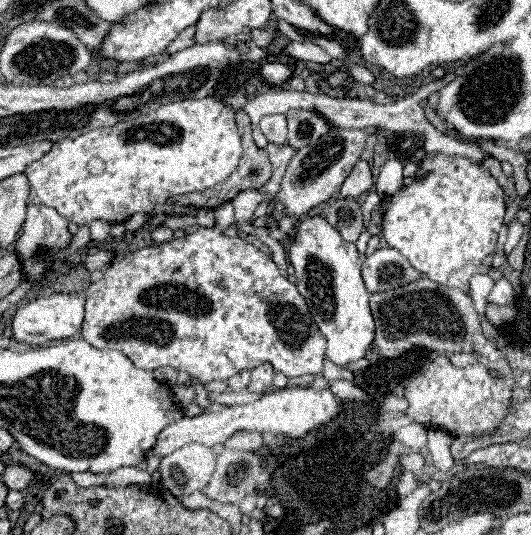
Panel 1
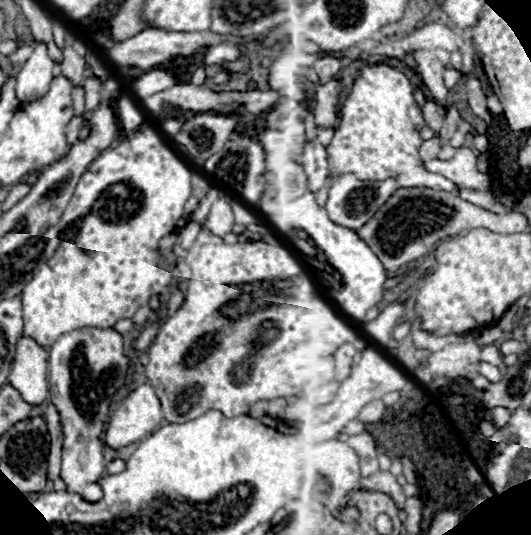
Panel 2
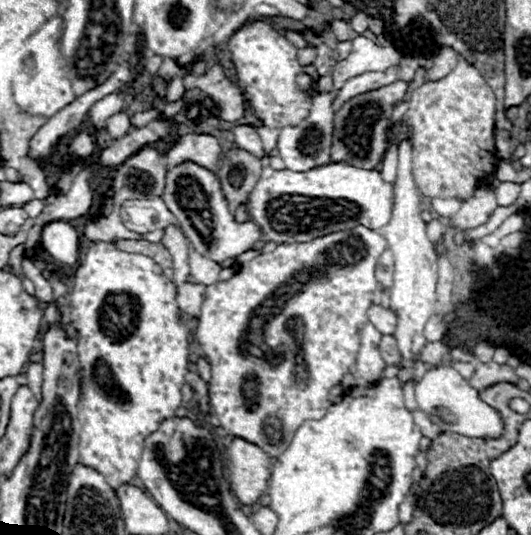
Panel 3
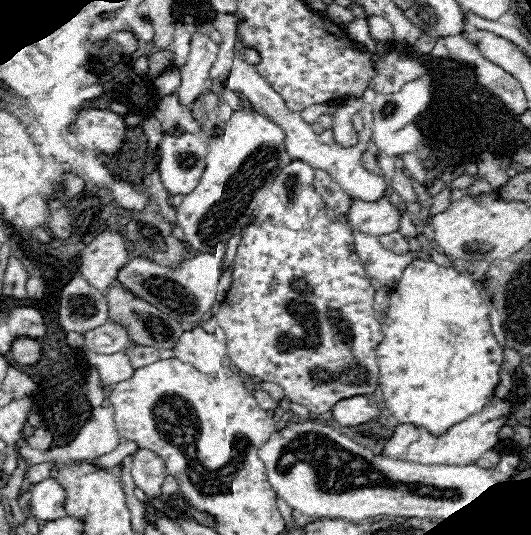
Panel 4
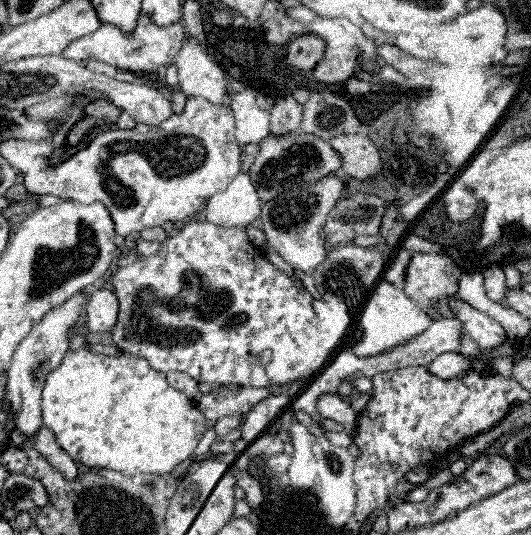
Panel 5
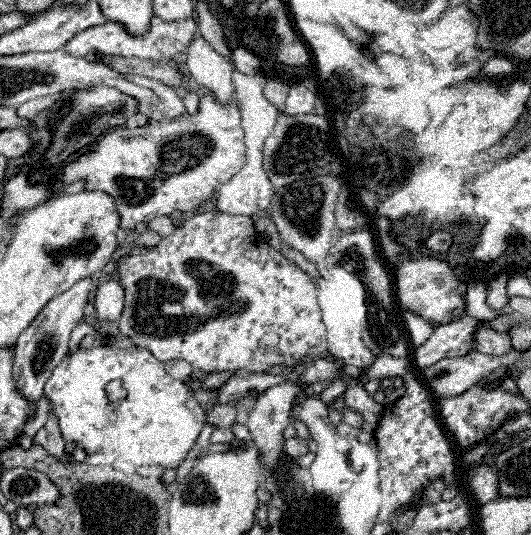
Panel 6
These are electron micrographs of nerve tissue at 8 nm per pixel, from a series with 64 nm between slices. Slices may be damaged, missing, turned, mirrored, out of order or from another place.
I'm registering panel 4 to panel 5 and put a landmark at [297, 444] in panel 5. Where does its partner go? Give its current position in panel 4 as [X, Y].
[388, 154]

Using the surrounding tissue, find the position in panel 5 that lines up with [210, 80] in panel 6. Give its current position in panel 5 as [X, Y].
[200, 88]

